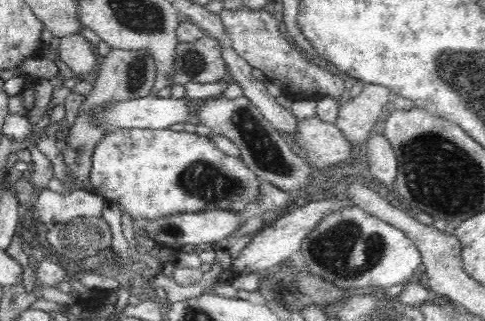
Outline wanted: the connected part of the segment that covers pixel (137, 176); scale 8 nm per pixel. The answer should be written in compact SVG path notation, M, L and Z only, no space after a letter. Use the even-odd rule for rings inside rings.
M127 129L107 132L97 143L91 162L89 177L91 191L109 202L115 202L137 222L151 222L183 213L209 212L224 209L243 213L247 203L260 196L260 179L249 169L243 159L225 155L210 139L197 133L176 129Z

